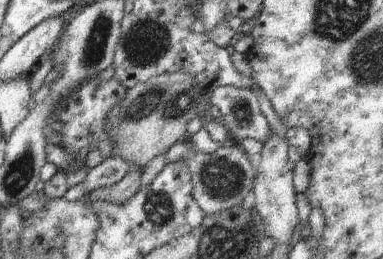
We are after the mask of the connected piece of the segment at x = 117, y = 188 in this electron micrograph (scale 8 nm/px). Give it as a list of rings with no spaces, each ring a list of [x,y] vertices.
[[[130,165],[128,173],[120,182],[116,182],[112,186],[100,188],[91,192],[90,199],[92,201],[112,202],[112,204],[124,204],[126,200],[130,200],[134,194],[138,194],[141,188],[140,166]]]

